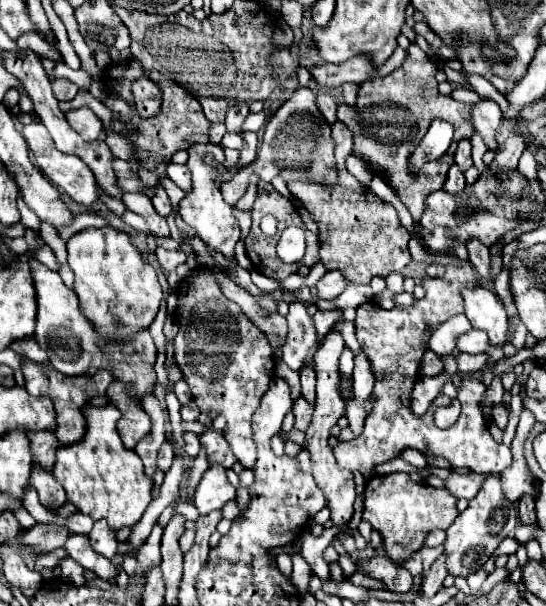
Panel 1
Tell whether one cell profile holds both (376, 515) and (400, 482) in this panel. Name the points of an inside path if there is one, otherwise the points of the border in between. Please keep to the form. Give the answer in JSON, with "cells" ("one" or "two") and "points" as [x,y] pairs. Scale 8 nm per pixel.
{"cells":"one","points":[[393,499]]}

